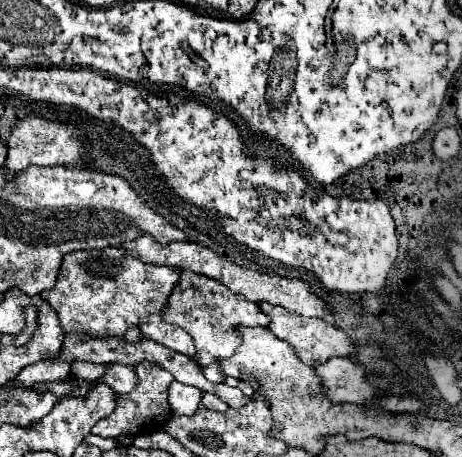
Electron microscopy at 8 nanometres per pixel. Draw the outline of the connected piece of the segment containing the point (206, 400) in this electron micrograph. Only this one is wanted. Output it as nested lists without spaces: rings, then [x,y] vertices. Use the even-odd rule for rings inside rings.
[[[205,393],[203,399],[201,399],[201,405],[207,407],[207,409],[211,409],[211,411],[227,411],[227,409],[229,409],[229,405],[223,403],[223,401],[221,401],[217,395],[213,395],[213,393]]]

